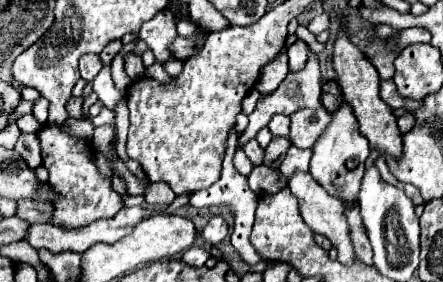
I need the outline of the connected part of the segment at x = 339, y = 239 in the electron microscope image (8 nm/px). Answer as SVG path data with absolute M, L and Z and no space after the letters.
M294 172L292 178L288 180L288 188L290 192L298 198L300 204L300 214L304 218L304 222L316 232L316 234L324 234L336 248L338 248L338 262L342 262L344 266L350 266L356 262L356 254L352 248L352 240L350 240L350 226L346 222L346 214L344 214L344 204L338 204L338 200L334 196L330 196L328 192L324 192L324 188L320 188L320 184L316 184L312 180L312 176L308 176L308 172Z

